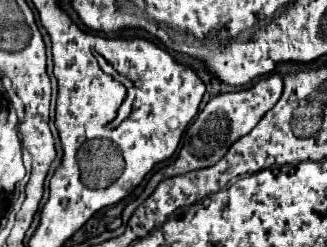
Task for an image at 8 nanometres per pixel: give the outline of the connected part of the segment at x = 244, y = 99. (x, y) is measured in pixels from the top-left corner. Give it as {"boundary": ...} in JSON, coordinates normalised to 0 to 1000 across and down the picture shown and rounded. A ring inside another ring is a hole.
{"boundary":[[[829,300],[817,324],[792,324],[786,340],[774,340],[755,364],[731,364],[731,372],[700,372],[700,381],[670,381],[651,405],[639,405],[621,437],[621,453],[590,486],[590,502],[578,510],[578,575],[560,575],[541,648],[523,672],[492,680],[480,704],[468,704],[468,721],[450,745],[443,785],[431,785],[431,810],[468,777],[468,761],[505,729],[505,721],[529,721],[529,713],[554,713],[590,688],[615,688],[615,680],[639,680],[651,664],[664,664],[700,607],[700,591],[731,567],[737,551],[749,551],[755,534],[768,534],[786,494],[810,470],[810,453],[823,453],[853,389],[865,372],[865,324],[853,300]]]}

